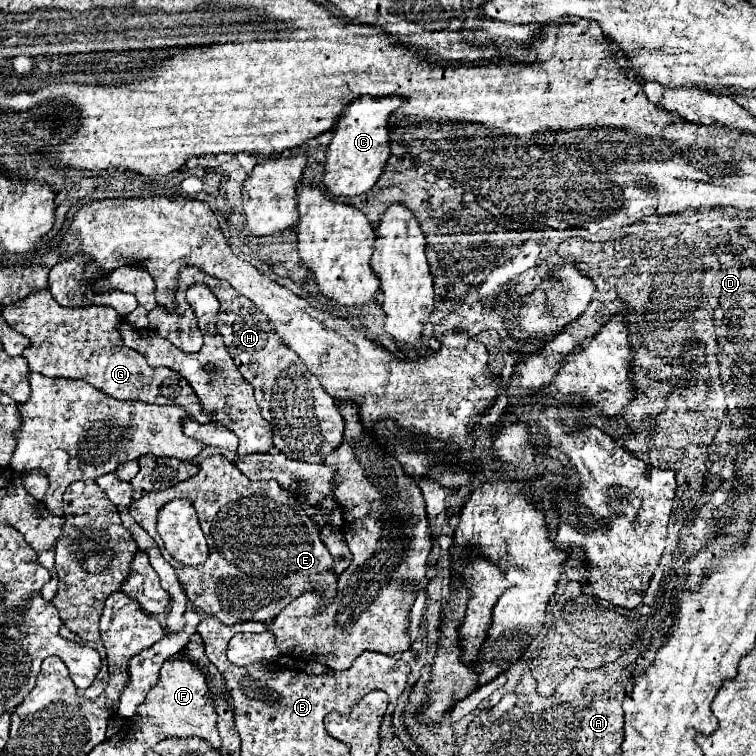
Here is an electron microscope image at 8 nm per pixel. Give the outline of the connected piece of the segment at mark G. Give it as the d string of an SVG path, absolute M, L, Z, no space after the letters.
M48 289L28 295L12 307L4 307L6 323L18 333L30 339L30 349L22 353L28 361L28 367L36 373L48 377L68 377L82 379L106 395L122 401L142 401L142 403L168 403L182 407L194 421L208 423L206 413L202 413L200 401L192 387L168 367L150 367L146 357L138 351L122 345L120 331L116 325L120 323L120 315L106 305L90 305L90 307L60 307Z

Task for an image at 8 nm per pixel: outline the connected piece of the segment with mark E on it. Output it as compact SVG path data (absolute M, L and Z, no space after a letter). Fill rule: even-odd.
M212 455L200 463L198 475L182 481L164 491L150 491L142 499L132 501L130 505L132 519L158 543L162 557L176 569L176 575L190 599L192 607L200 613L218 617L224 625L244 623L244 621L260 621L270 625L274 617L298 595L306 591L324 591L326 599L332 601L336 593L336 575L332 569L332 555L320 541L320 527L306 515L302 505L294 501L276 481L252 481L240 473L240 469L226 461L222 455ZM178 497L192 499L199 518L200 527L206 537L210 557L204 565L186 567L180 565L166 553L164 543L156 533L156 511L164 505L164 501L172 501Z

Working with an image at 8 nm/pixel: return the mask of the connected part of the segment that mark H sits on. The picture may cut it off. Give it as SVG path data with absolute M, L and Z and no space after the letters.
M228 295L216 297L220 301L218 331L238 371L254 387L262 417L272 425L276 449L290 459L324 463L328 453L336 451L344 441L346 421L338 405L334 405L334 399L318 385L318 379L312 377L306 365L302 365L300 357L270 333L270 323L252 301L248 301L248 307L234 309Z

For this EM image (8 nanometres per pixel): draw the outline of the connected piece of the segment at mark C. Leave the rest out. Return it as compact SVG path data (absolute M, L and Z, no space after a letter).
M364 95L358 101L352 101L346 105L342 115L332 127L332 141L326 149L326 161L324 161L324 187L334 197L356 197L366 191L370 191L384 165L390 157L388 147L388 133L386 133L386 121L388 115L400 107L398 97L370 97Z

